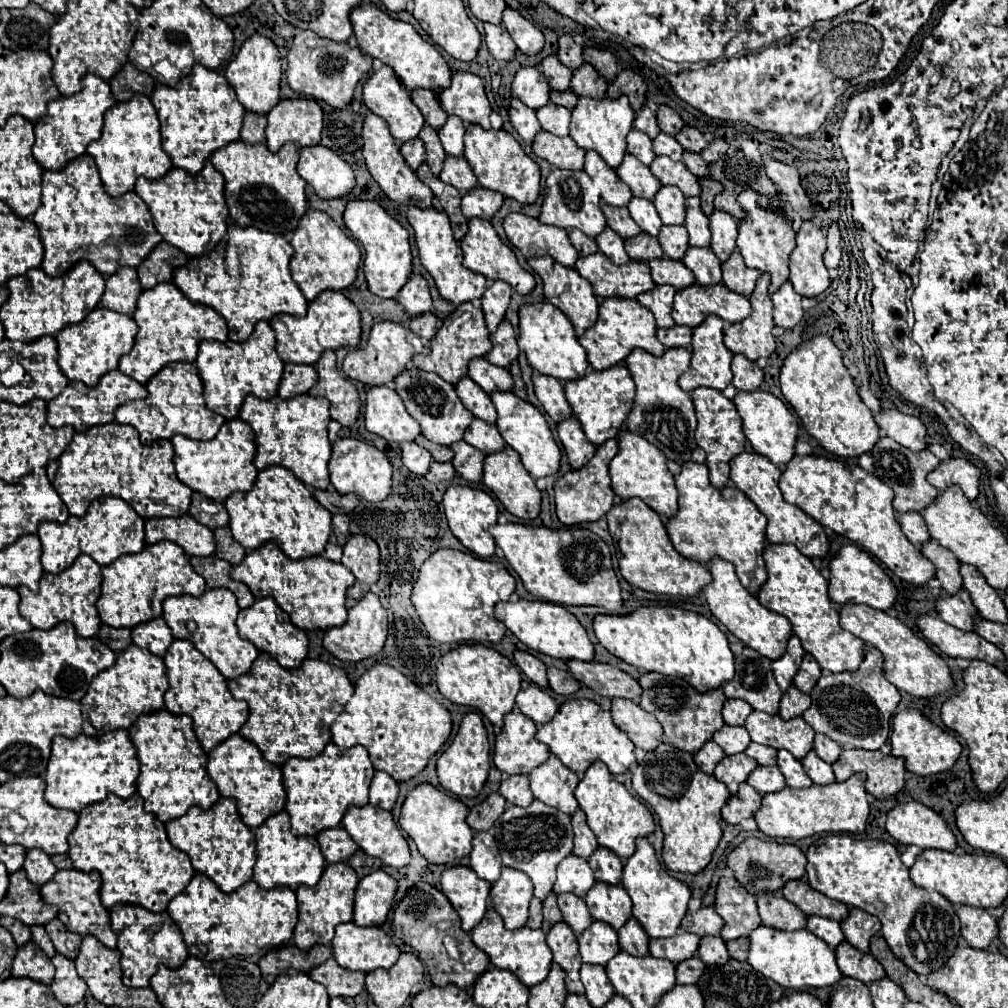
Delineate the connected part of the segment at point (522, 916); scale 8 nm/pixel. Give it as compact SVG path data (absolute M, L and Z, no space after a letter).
M504 868L498 882L492 884L490 902L492 908L502 916L508 930L526 926L528 904L532 900L532 882L526 874L514 868Z

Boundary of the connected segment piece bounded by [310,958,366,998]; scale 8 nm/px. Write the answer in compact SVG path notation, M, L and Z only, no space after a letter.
M334 958L330 962L324 962L316 966L310 972L310 978L324 984L330 996L346 996L354 998L364 990L364 976L362 972L350 972L346 968L340 968Z

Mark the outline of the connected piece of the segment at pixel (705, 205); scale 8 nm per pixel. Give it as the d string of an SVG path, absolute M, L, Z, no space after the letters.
M702 180L700 182L700 186L702 186L702 194L700 194L700 202L702 202L702 210L710 216L712 212L714 212L714 206L712 206L712 200L714 200L714 196L716 194L720 194L722 192L722 184L720 182L716 182L716 180Z

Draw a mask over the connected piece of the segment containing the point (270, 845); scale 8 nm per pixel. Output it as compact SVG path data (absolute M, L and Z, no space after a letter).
M286 810L274 814L268 818L262 826L254 830L256 834L256 864L254 864L254 882L262 888L274 888L274 886L290 886L298 888L300 884L314 886L318 884L326 860L322 858L322 852L318 850L318 842L312 836L294 836L290 832L290 816Z

